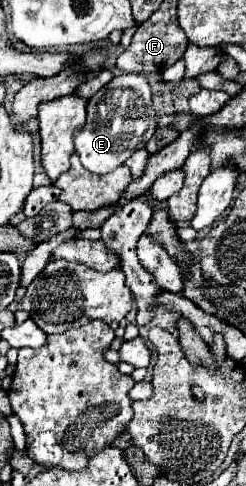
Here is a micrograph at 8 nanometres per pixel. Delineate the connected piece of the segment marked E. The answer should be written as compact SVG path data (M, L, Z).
M122 73L118 77L114 77L106 87L102 87L102 91L98 91L96 95L92 95L88 99L88 107L86 107L86 123L82 129L74 131L74 149L82 161L82 165L92 171L92 173L110 173L116 167L124 165L124 161L136 153L138 149L144 149L146 143L150 141L150 137L156 131L156 111L152 107L152 95L150 95L150 85L144 77L136 75L136 73Z

